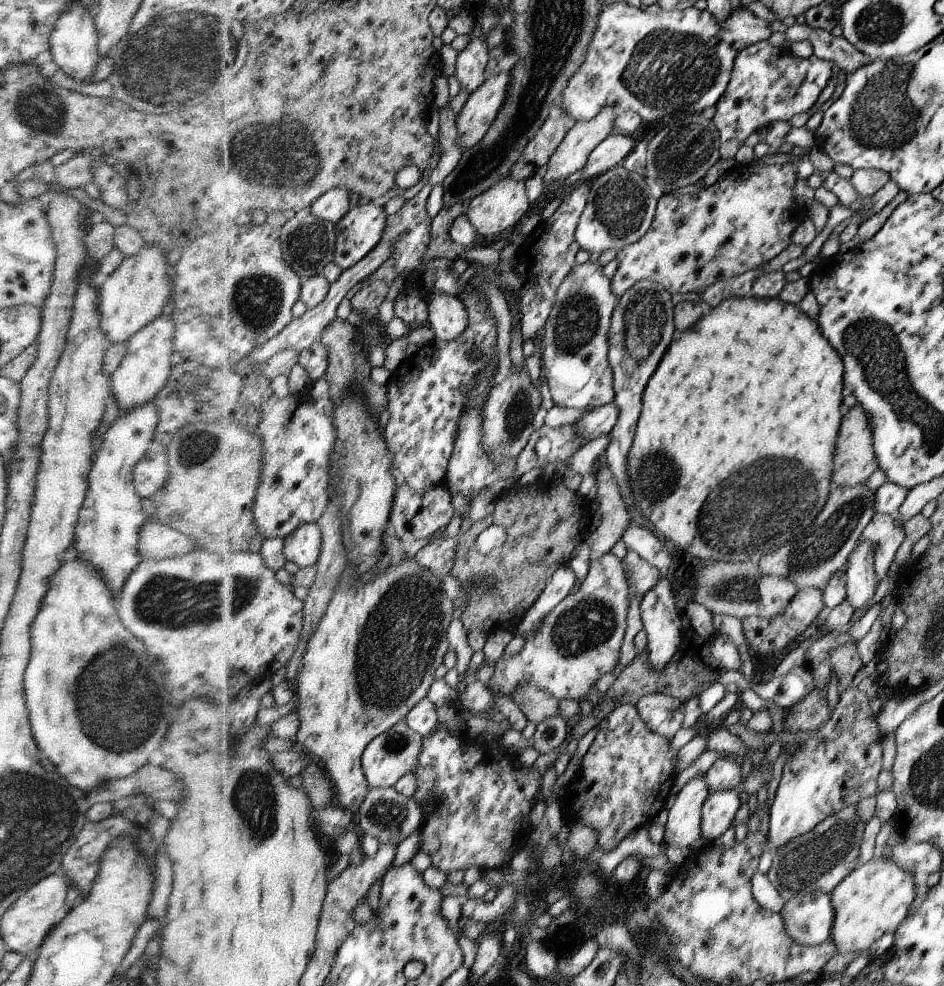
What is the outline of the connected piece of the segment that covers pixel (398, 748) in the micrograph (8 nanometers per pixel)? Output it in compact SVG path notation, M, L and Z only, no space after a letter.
M402 721L371 742L363 756L363 769L371 786L396 786L406 775L416 773L422 758L424 741L426 738L423 734L416 732L406 721Z

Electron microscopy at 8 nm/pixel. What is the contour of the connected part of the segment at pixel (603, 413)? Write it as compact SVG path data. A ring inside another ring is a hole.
M612 403L600 405L590 412L586 412L576 421L577 434L586 442L594 440L599 436L608 435L614 428L618 418L618 407Z

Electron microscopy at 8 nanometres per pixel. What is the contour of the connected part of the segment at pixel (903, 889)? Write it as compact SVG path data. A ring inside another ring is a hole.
M876 855L866 864L858 866L831 893L835 909L831 939L837 953L867 951L882 937L894 934L914 908L915 898L914 875L891 859Z

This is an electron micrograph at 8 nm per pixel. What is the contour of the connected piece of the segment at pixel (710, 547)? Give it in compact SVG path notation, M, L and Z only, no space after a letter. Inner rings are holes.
M751 295L724 299L709 314L683 331L678 340L672 340L653 375L646 383L641 413L636 425L633 443L627 456L627 485L631 490L629 500L642 512L646 521L663 540L670 540L682 550L700 560L745 561L759 560L766 553L774 552L788 542L788 532L798 534L808 528L820 514L828 493L832 490L835 446L842 426L842 357L820 332L818 324L806 316L798 305L788 304L779 296L765 299ZM756 488L766 488L756 496Z

